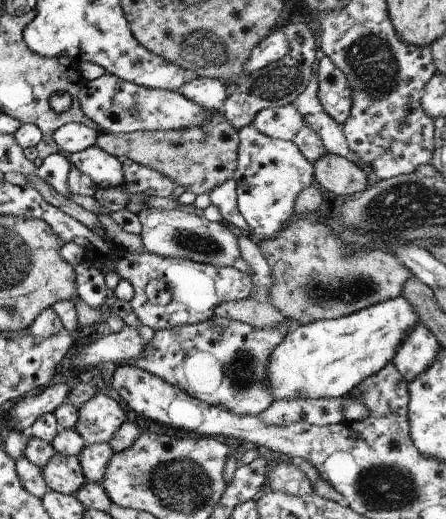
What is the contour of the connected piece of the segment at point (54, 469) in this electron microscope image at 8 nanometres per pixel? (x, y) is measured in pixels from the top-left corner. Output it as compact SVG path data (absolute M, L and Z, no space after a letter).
M55 453L41 470L48 489L63 495L73 495L87 482L77 457L65 457Z

